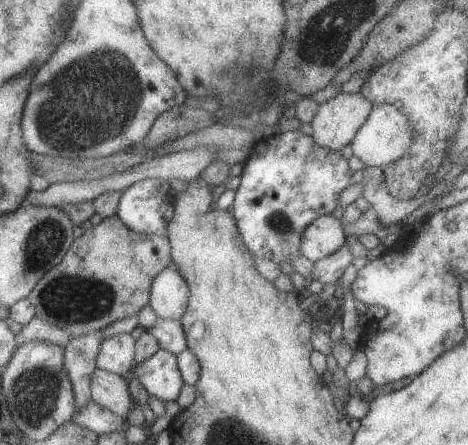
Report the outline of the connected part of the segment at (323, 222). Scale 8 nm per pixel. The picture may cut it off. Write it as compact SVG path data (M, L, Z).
M331 214L316 217L302 231L300 255L317 261L338 250L345 243L344 238L340 219Z

